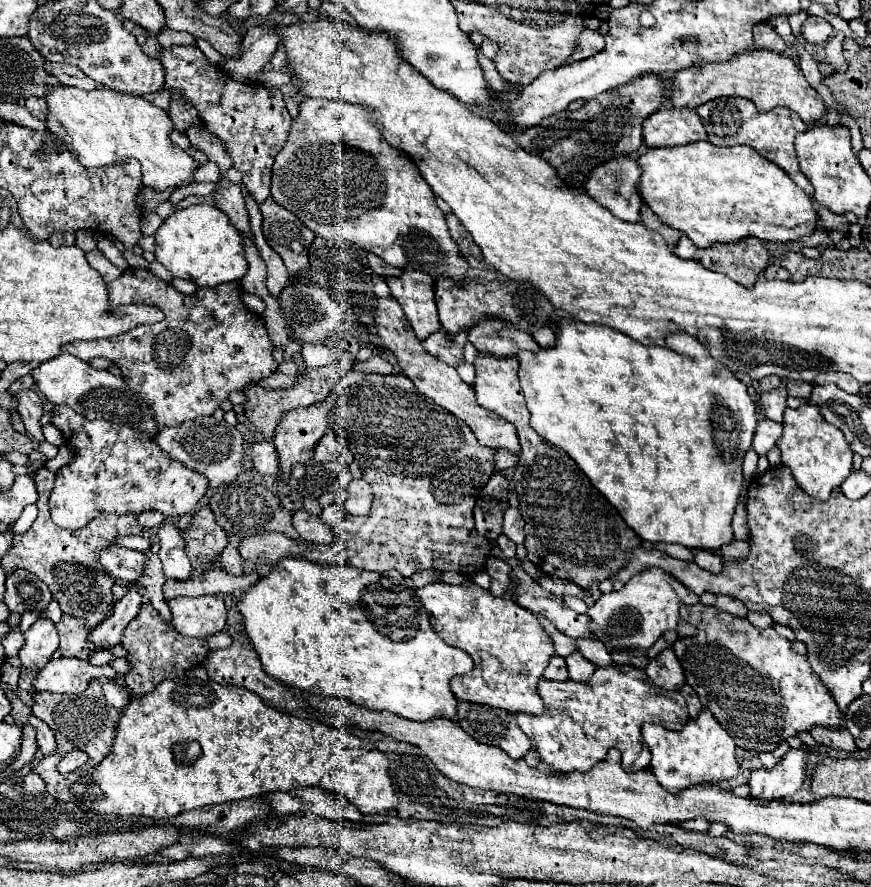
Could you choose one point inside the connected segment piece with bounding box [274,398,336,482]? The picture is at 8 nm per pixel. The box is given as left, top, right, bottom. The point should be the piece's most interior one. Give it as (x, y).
(298, 433)

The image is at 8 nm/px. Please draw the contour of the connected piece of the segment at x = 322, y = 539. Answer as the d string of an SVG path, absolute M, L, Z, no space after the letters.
M306 510L294 512L294 528L300 532L300 536L306 542L316 542L316 544L332 544L334 542L332 528L326 526L318 516L308 514Z

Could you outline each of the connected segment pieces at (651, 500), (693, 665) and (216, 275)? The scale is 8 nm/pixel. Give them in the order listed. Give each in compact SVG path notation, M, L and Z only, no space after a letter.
M562 320L558 324L560 332L556 338L556 348L540 350L540 352L526 352L522 350L520 360L520 386L526 396L526 406L530 410L530 426L552 446L564 450L578 468L588 476L588 480L608 498L608 502L620 512L624 522L632 526L632 530L648 542L674 542L682 544L690 550L710 550L716 552L724 544L730 544L734 540L732 534L732 516L738 506L740 494L744 492L744 476L742 476L742 460L748 448L752 446L752 436L756 430L756 406L748 394L748 388L726 368L720 366L710 352L700 346L692 336L688 334L670 334L666 338L666 346L642 346L640 342L620 334L612 332L608 326L598 324L584 324L578 320Z
M706 604L682 606L680 618L698 628L694 638L676 640L672 646L684 668L686 684L694 688L702 706L706 706L722 724L722 728L730 732L736 746L754 754L772 752L786 738L796 736L798 732L808 732L814 726L826 726L832 730L842 726L844 718L838 704L832 700L832 694L816 676L816 672L812 672L806 656L792 652L792 642L782 638L774 628L760 630L746 618L732 616Z
M196 204L176 210L156 232L156 260L174 276L194 282L198 288L214 288L224 282L240 280L246 270L246 258L240 232L228 224L228 216L216 206Z

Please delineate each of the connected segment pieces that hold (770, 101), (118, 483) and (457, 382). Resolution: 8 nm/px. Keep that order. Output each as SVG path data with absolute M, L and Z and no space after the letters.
M754 50L738 54L726 62L714 62L704 66L692 66L676 72L672 80L672 104L674 108L698 108L700 104L724 98L740 96L752 100L760 112L770 112L776 106L794 110L806 124L816 124L824 118L826 106L820 94L806 82L802 70L784 54L772 50Z
M52 406L52 424L62 432L64 444L70 446L76 456L70 464L62 466L56 474L56 484L50 492L48 506L50 506L50 518L56 526L78 530L86 526L90 520L96 518L96 512L100 514L142 514L146 510L158 510L164 516L182 516L194 512L196 504L204 496L208 482L206 476L186 468L178 460L172 460L166 452L160 450L160 446L150 440L146 434L140 434L128 426L120 426L106 420L88 420L72 408L64 406Z
M388 296L388 298L376 298L376 306L374 306L374 324L376 324L376 330L378 330L378 336L382 340L382 344L396 356L398 360L398 366L402 368L402 372L416 384L416 388L432 398L438 406L446 408L448 412L452 412L456 418L464 420L472 432L476 434L478 442L482 446L488 446L488 448L506 448L510 450L512 454L518 454L520 452L520 442L518 442L518 434L516 434L516 428L506 422L504 418L496 416L494 412L486 412L486 408L480 408L480 404L476 404L476 394L472 392L472 386L468 386L466 382L460 380L458 372L444 364L442 360L434 358L432 354L428 354L422 344L416 340L408 320L404 318L404 312L400 308L400 304Z

